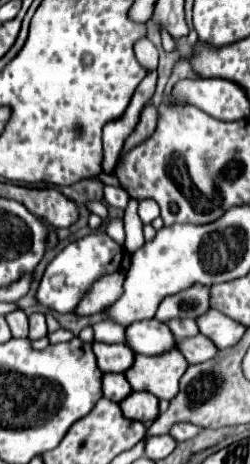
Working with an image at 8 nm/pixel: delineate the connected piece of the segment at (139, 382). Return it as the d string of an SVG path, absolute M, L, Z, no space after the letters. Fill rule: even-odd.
M173 348L157 356L135 354L135 362L125 370L125 378L133 390L147 390L161 400L169 400L179 392L179 378L185 370L185 358Z

